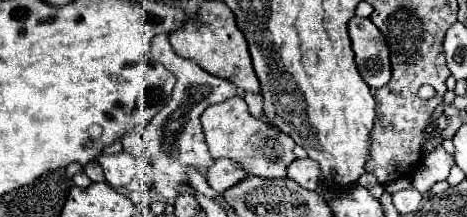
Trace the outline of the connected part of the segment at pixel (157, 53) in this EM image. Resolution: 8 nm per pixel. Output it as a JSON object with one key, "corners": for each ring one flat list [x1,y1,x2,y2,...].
{"corners":[[160,33,158,37,152,39,152,57,156,61,160,61,176,77,172,97,154,115,154,119,148,125,126,131,120,141,122,141,126,153,132,153,132,157,140,159,144,173,150,175,150,179,152,179,152,187,166,201,172,201,172,197,176,195,176,187,180,183,188,181,188,175,184,173,186,167,194,167,196,171,204,171,214,161,206,149,206,139,204,139,202,125,200,125,202,111,208,109,212,103,222,103,226,99,232,99,236,95,236,87,234,87,234,83,230,83,226,79,220,79,216,75,206,73,204,69,200,69,192,61,176,57,174,49,168,43,166,33]]}

